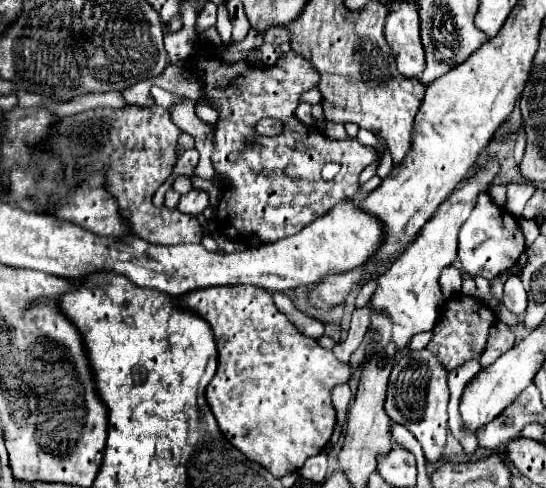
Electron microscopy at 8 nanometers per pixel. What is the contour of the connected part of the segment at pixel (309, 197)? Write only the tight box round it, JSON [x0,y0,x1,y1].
[188,47,378,243]

